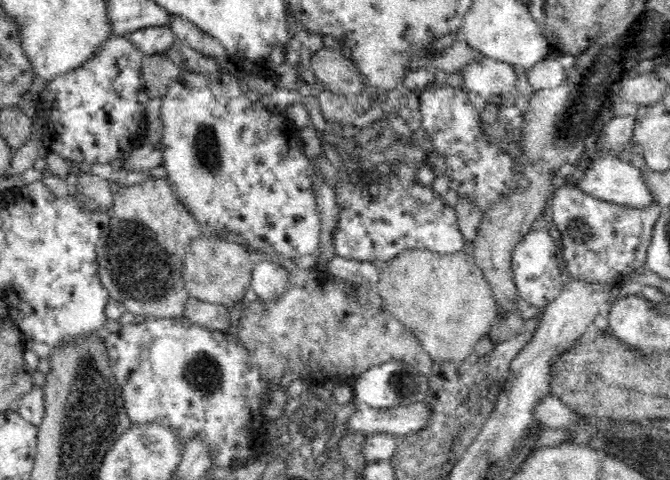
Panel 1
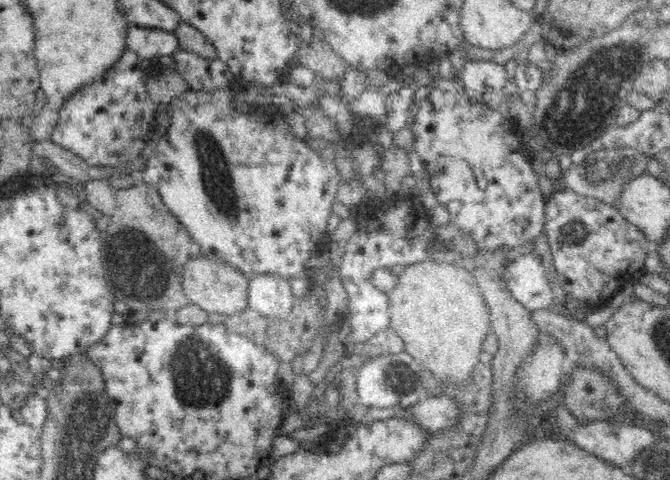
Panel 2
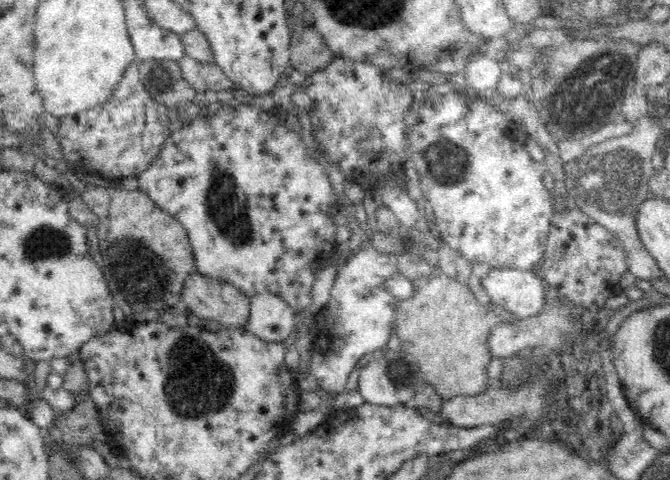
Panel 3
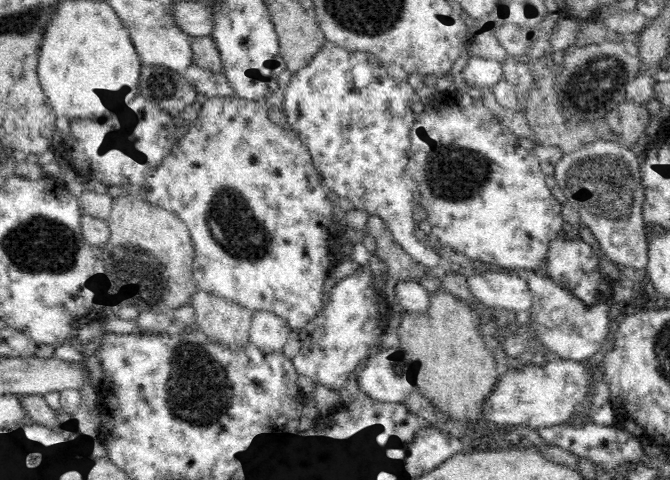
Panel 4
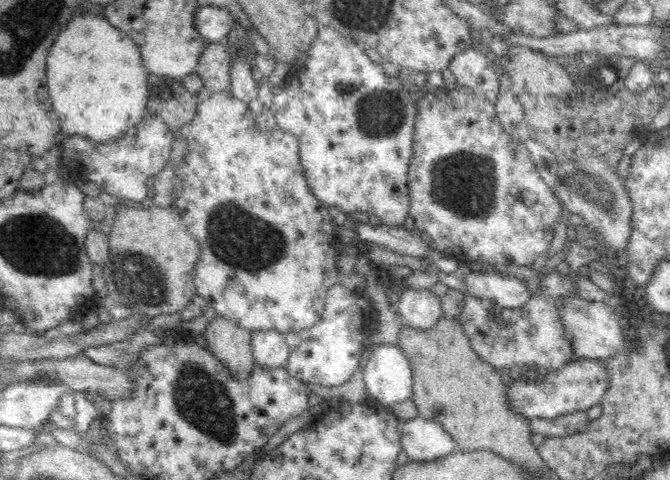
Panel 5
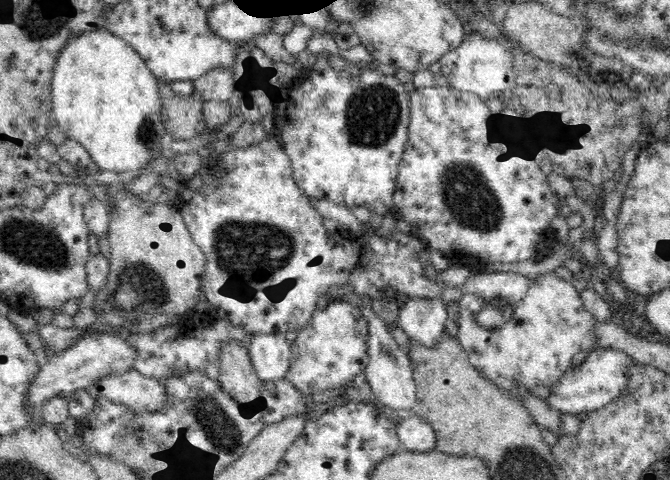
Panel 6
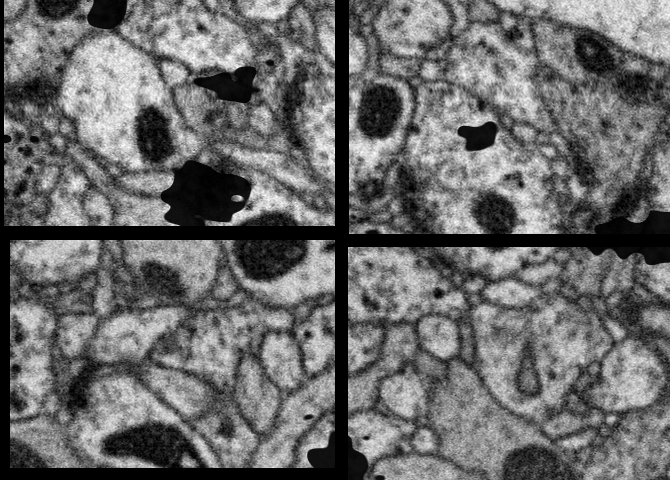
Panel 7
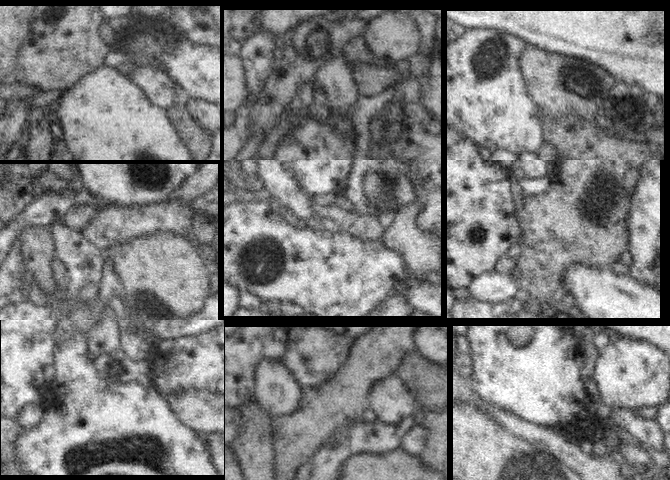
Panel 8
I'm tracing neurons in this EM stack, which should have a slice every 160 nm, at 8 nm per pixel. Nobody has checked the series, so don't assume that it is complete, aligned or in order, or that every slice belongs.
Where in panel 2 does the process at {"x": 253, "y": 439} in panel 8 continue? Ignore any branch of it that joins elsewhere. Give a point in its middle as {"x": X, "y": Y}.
{"x": 213, "y": 286}

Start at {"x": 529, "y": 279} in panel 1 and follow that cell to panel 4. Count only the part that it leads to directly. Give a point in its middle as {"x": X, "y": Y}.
{"x": 497, "y": 289}

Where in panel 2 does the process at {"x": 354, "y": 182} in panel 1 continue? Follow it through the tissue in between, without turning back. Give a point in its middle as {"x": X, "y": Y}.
{"x": 397, "y": 231}

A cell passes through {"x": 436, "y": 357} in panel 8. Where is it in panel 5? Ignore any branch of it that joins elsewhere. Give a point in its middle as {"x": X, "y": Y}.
{"x": 419, "y": 308}

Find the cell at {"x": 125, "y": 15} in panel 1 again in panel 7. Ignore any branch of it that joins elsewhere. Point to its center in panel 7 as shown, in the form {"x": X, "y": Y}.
{"x": 272, "y": 2}

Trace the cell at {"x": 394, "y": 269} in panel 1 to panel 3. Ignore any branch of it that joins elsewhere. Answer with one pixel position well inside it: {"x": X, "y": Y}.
{"x": 446, "y": 328}

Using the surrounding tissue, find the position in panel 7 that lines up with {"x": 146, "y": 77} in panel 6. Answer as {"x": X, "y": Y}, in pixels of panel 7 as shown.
{"x": 150, "y": 62}

